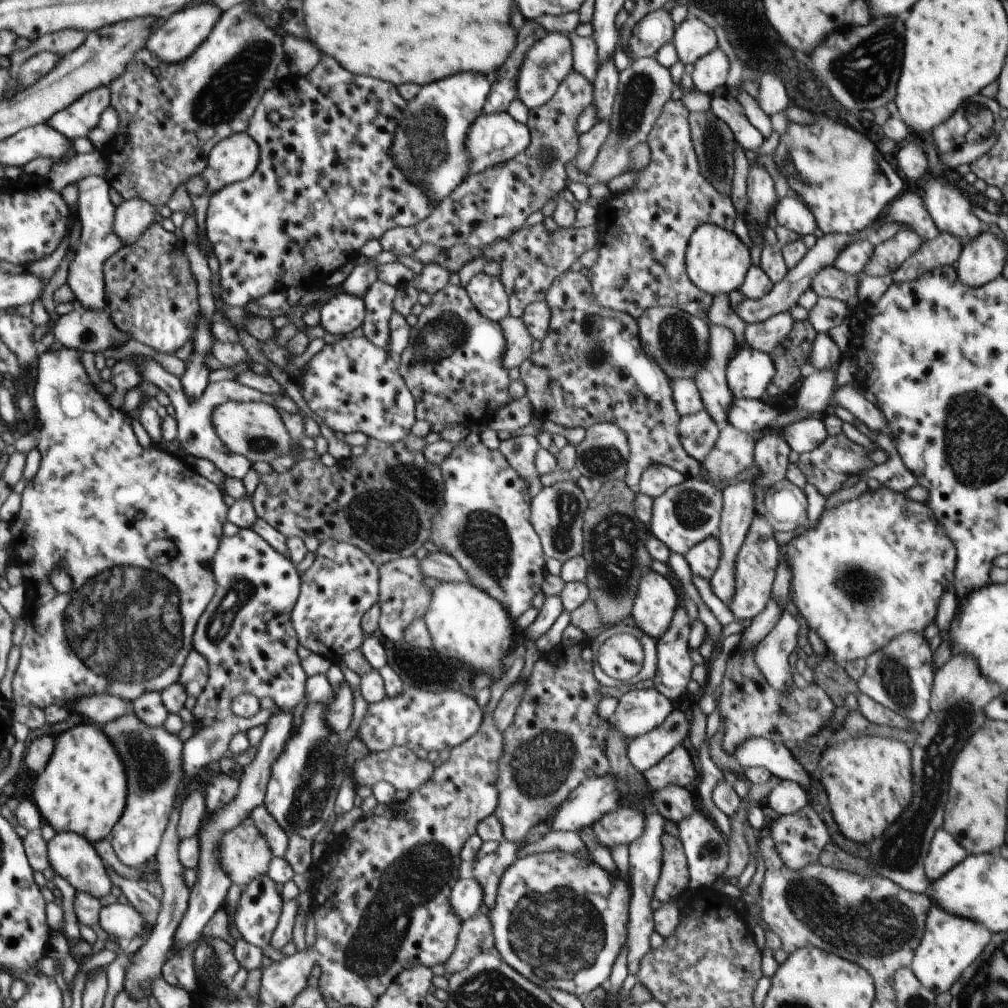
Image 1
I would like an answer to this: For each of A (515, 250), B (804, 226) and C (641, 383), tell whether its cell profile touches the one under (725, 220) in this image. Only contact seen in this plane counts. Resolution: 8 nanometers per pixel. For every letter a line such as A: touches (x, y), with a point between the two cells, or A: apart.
A: touches (598, 235)
B: apart
C: touches (606, 307)

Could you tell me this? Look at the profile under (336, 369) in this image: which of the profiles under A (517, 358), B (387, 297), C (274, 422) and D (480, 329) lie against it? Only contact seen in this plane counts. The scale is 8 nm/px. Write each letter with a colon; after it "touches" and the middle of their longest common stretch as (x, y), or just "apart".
A: apart
B: touches (374, 343)
C: apart
D: touches (408, 388)

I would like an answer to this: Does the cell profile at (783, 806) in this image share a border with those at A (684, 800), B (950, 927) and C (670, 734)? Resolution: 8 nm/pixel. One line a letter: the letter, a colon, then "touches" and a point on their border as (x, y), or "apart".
A: apart
B: apart
C: apart

